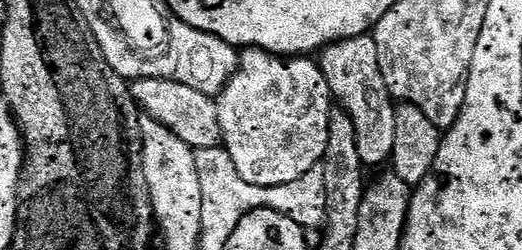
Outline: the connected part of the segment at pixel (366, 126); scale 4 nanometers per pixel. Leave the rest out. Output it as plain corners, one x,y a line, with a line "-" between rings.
371,34
355,35
329,43
319,52
318,62
322,73
328,78
335,100
353,119
358,155
363,166
370,169
379,163
387,164
394,149
397,104
382,77
382,69
378,65
378,45
372,40

